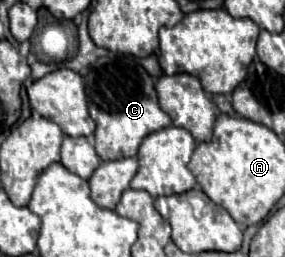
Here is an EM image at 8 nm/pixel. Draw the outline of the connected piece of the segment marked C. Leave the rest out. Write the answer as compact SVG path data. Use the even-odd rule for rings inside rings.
M107 54L99 58L85 76L89 114L97 122L95 150L101 160L119 160L135 156L141 140L171 124L171 118L161 110L151 76L135 56Z

